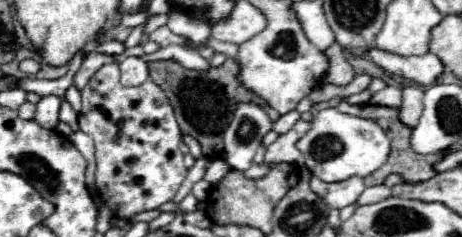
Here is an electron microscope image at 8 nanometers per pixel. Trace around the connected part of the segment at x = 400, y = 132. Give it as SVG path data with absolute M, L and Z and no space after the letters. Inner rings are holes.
M366 103L366 105L338 105L338 109L340 109L342 113L352 113L352 115L356 115L356 117L364 117L364 119L376 121L376 123L388 133L388 137L392 139L392 153L390 153L386 165L382 165L376 173L372 173L372 175L368 175L368 177L364 179L364 183L366 183L368 187L370 187L370 185L384 183L384 179L386 179L390 173L398 173L404 183L422 183L422 181L428 181L428 179L432 179L432 177L436 175L434 165L436 165L446 153L444 153L444 151L440 151L440 153L436 153L436 155L418 155L418 153L414 153L412 147L410 147L412 129L400 121L398 109L394 109L394 107L380 107L380 105L368 105L368 103Z

